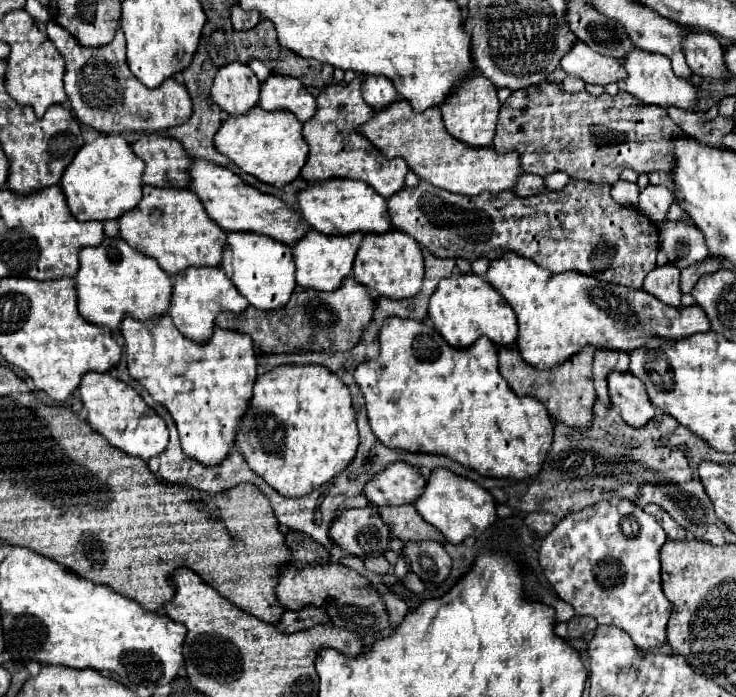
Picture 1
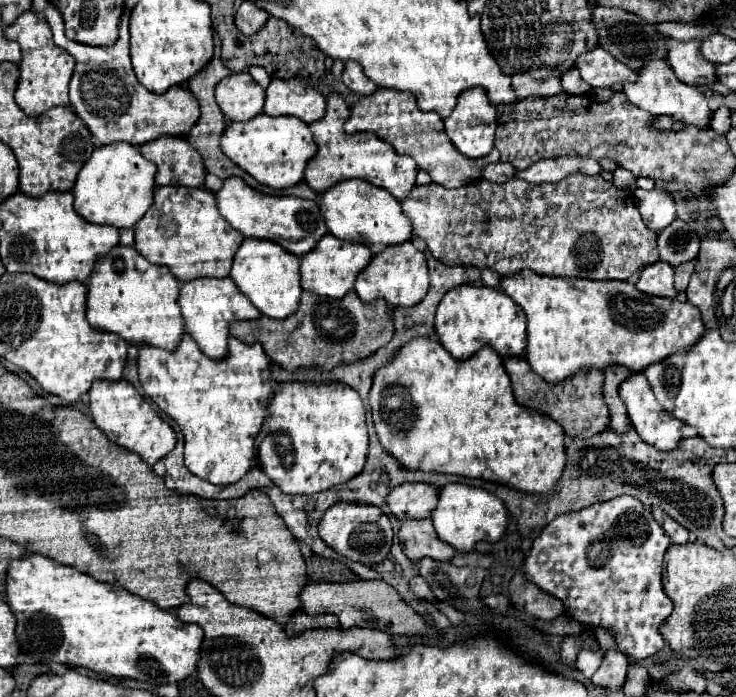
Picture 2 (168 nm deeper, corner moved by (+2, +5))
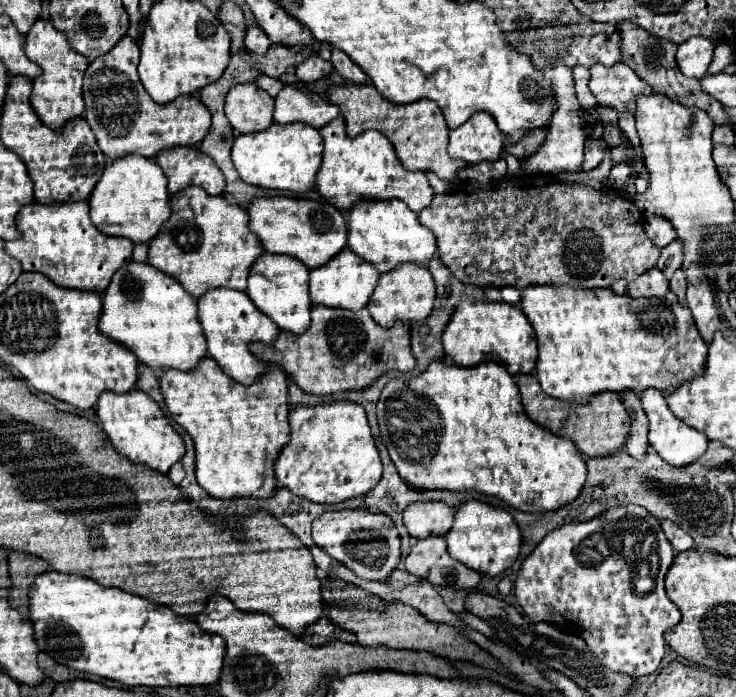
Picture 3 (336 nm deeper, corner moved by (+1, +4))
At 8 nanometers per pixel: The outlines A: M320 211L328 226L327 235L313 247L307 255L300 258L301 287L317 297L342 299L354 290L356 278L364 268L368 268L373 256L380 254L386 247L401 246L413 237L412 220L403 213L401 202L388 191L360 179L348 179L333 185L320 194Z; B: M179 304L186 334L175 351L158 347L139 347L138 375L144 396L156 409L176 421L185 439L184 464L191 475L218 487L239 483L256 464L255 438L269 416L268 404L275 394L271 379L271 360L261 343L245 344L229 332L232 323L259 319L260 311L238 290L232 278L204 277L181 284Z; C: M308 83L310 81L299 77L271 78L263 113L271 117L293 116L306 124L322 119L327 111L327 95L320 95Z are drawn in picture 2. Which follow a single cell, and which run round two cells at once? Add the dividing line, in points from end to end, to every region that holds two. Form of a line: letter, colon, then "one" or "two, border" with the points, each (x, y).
A: two, border (329, 233), (346, 241), (363, 243), (373, 255)
B: two, border (187, 332), (205, 354), (215, 359), (221, 359), (225, 355), (231, 336)
C: one

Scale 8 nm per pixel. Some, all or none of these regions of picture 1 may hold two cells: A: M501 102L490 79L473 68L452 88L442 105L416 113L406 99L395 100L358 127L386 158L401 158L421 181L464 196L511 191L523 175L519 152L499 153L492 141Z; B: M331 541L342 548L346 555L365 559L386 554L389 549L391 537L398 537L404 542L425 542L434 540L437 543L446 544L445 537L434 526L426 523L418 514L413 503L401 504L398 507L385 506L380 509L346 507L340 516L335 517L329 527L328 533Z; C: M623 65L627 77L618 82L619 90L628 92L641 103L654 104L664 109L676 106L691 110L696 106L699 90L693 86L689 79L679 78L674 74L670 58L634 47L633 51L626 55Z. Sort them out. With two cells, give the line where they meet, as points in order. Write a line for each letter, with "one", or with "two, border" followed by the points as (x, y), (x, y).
A: two, border (439, 106), (443, 125), (451, 135), (467, 145), (474, 145), (476, 147), (492, 146)
B: two, border (379, 509), (380, 519), (392, 535)
C: one

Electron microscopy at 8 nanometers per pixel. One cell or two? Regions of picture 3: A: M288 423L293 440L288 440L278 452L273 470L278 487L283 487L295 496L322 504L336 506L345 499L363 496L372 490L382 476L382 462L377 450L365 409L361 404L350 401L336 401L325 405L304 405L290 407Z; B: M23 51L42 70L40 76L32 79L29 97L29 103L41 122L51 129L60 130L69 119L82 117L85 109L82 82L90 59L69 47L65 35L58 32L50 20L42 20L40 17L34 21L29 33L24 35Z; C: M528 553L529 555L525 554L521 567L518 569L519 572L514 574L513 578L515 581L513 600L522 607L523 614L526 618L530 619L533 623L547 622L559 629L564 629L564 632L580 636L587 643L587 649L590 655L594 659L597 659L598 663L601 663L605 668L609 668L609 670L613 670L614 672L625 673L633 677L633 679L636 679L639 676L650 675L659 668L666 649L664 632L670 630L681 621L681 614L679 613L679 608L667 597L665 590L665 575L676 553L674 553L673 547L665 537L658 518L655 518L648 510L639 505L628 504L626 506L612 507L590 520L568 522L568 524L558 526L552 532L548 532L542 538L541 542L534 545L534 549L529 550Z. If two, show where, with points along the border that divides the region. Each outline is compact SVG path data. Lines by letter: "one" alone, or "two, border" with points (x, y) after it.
A: one
B: one
C: one

